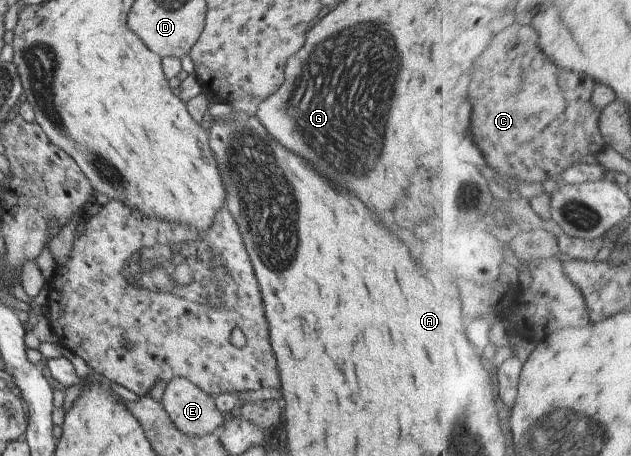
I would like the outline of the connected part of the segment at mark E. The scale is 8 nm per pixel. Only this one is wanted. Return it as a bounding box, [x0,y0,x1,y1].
[161,377,224,437]

